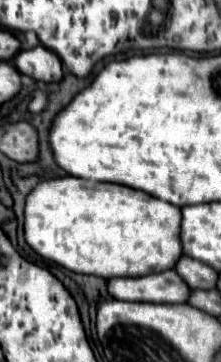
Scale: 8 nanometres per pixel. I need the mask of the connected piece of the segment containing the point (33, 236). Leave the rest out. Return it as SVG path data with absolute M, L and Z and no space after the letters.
M73 176L43 180L27 194L23 214L25 242L39 256L57 262L77 274L93 274L101 278L145 276L149 272L163 272L165 268L173 268L173 260L181 256L181 248L177 248L177 220L181 220L181 210L129 186L91 182Z

